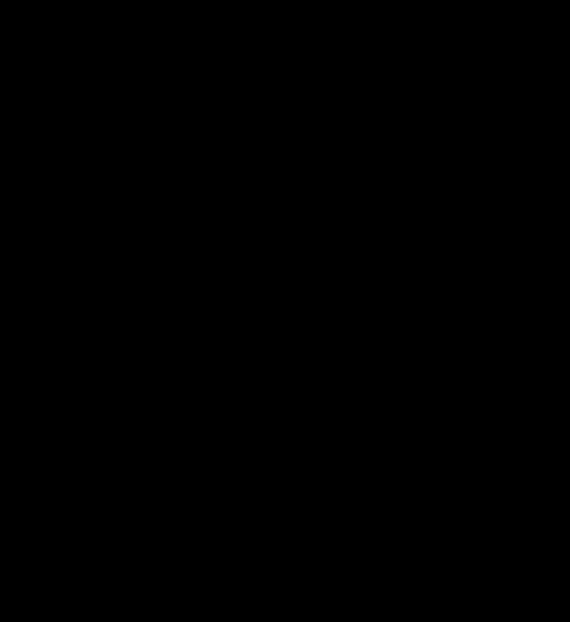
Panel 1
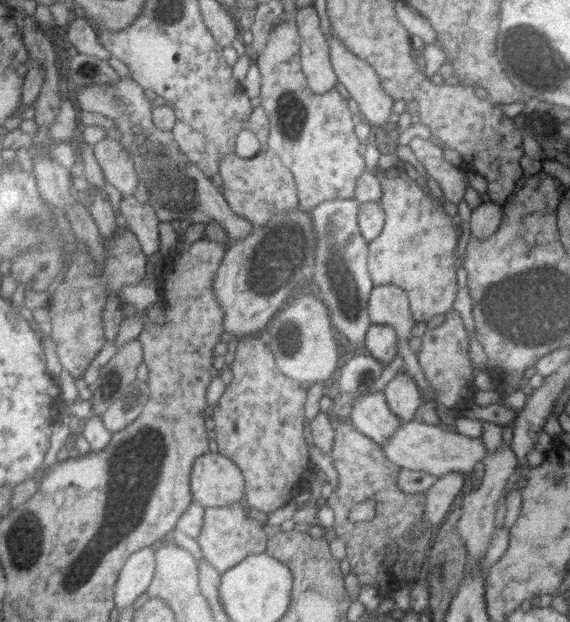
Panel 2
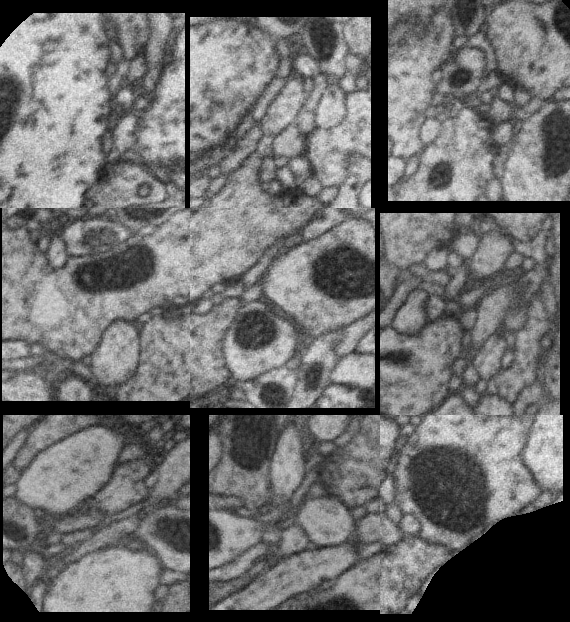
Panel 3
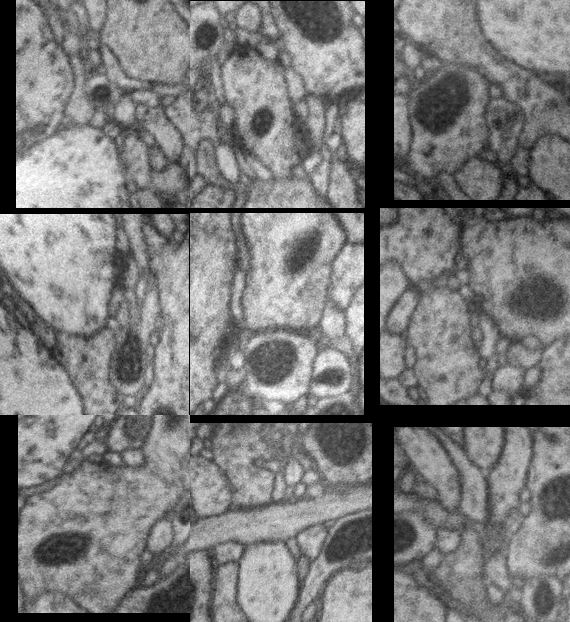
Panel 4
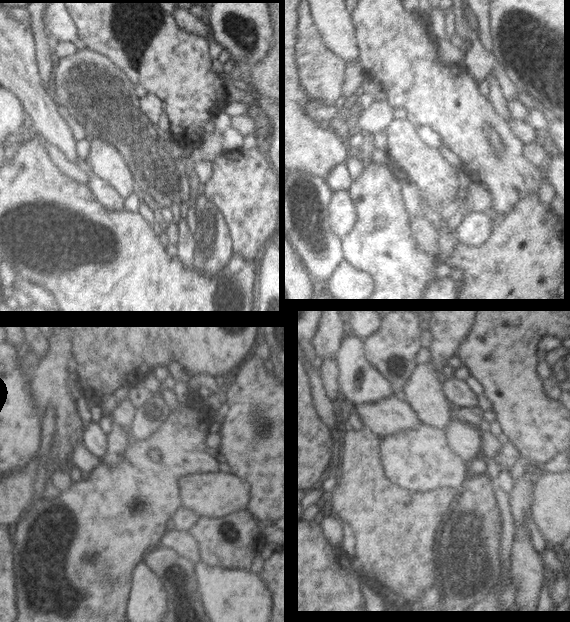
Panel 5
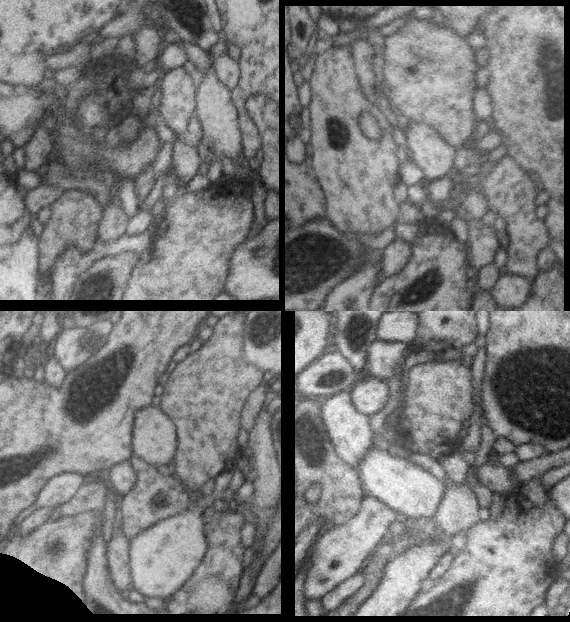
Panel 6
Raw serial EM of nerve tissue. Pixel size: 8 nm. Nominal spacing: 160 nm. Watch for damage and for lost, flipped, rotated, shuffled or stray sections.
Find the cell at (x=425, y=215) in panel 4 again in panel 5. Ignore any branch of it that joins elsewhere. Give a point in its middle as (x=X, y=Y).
(x=385, y=253)

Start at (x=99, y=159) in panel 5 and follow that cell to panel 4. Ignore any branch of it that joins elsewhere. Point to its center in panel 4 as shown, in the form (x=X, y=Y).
(x=137, y=155)

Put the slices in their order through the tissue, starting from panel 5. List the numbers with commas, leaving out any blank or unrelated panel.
5, 2, 6, 3, 4

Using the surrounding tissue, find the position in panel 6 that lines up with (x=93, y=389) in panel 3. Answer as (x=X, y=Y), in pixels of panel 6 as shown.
(x=151, y=475)

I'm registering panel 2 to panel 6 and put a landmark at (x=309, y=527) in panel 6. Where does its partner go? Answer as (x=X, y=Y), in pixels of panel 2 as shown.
(x=379, y=522)

